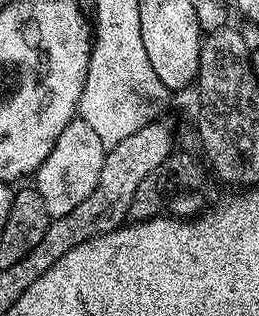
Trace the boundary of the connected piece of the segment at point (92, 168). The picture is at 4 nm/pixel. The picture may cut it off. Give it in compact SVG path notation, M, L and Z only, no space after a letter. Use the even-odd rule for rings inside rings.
M75 119L60 131L60 137L48 151L48 157L38 168L36 188L44 199L44 207L51 219L60 215L68 215L68 211L80 207L88 195L98 186L100 171L106 162L108 148L100 141L96 132L81 119Z

